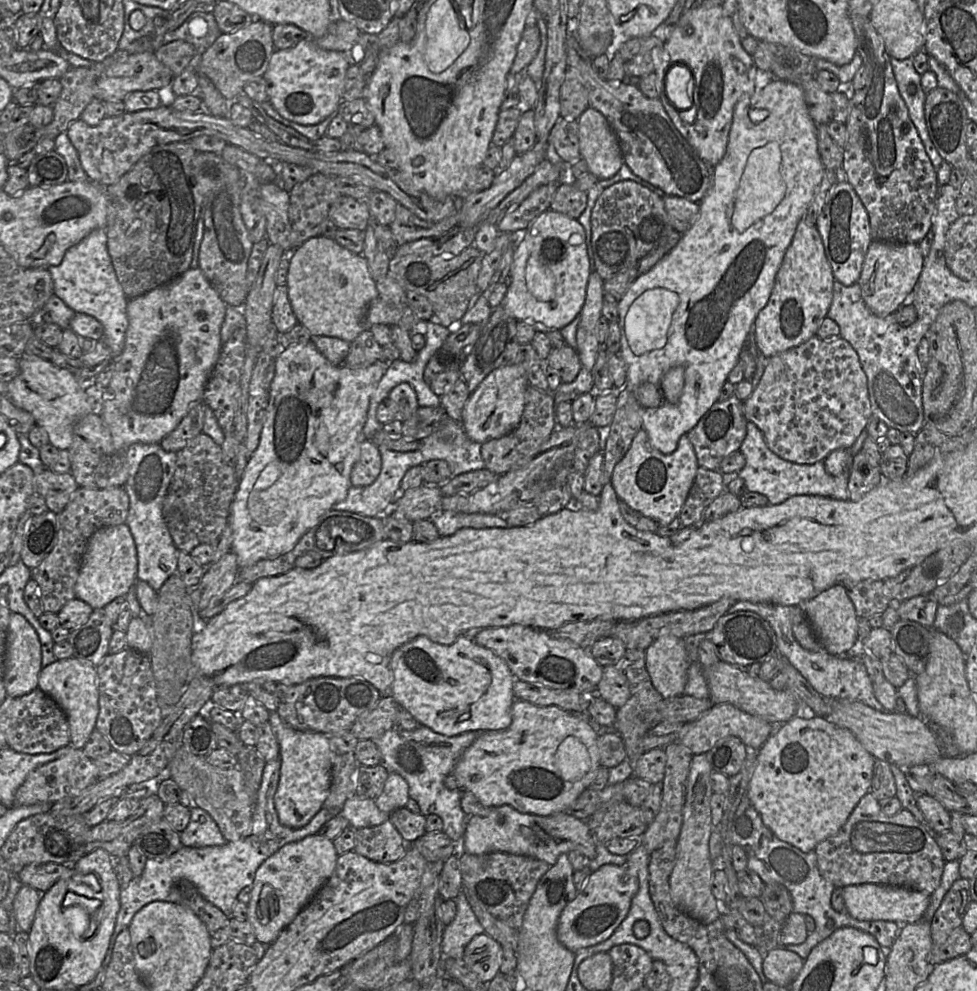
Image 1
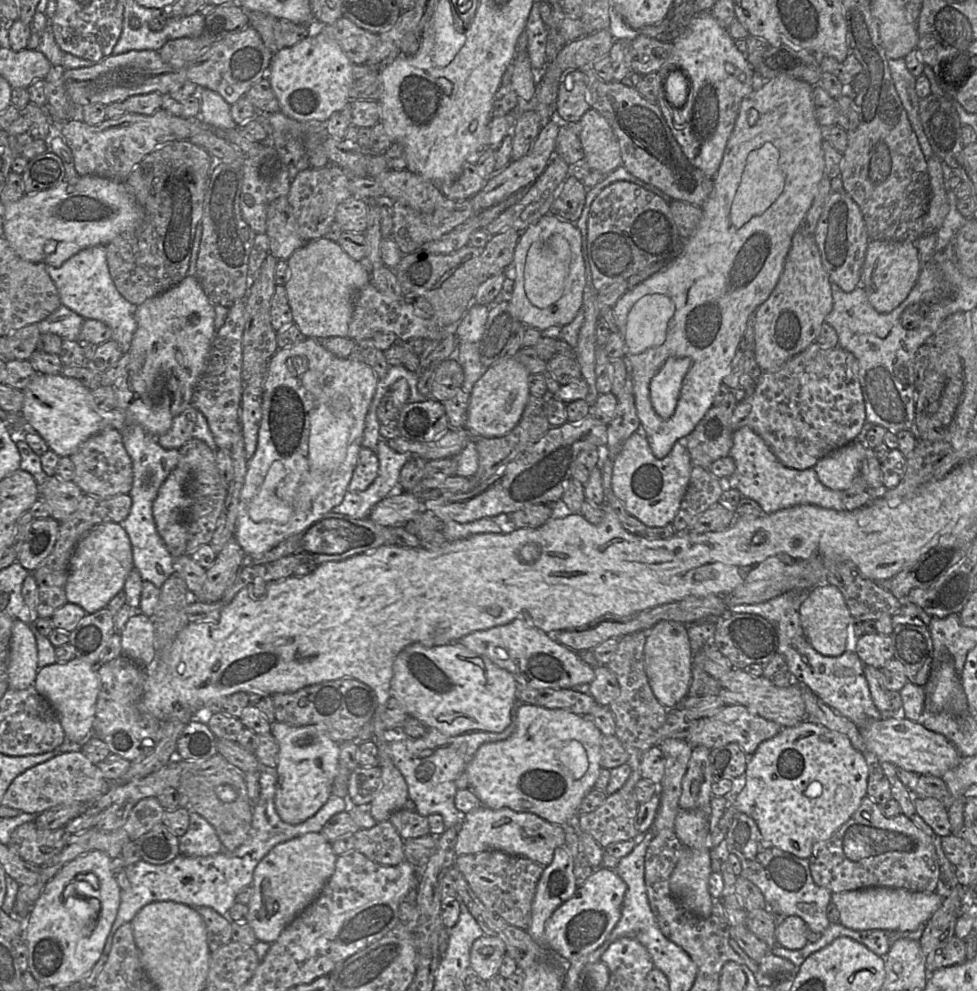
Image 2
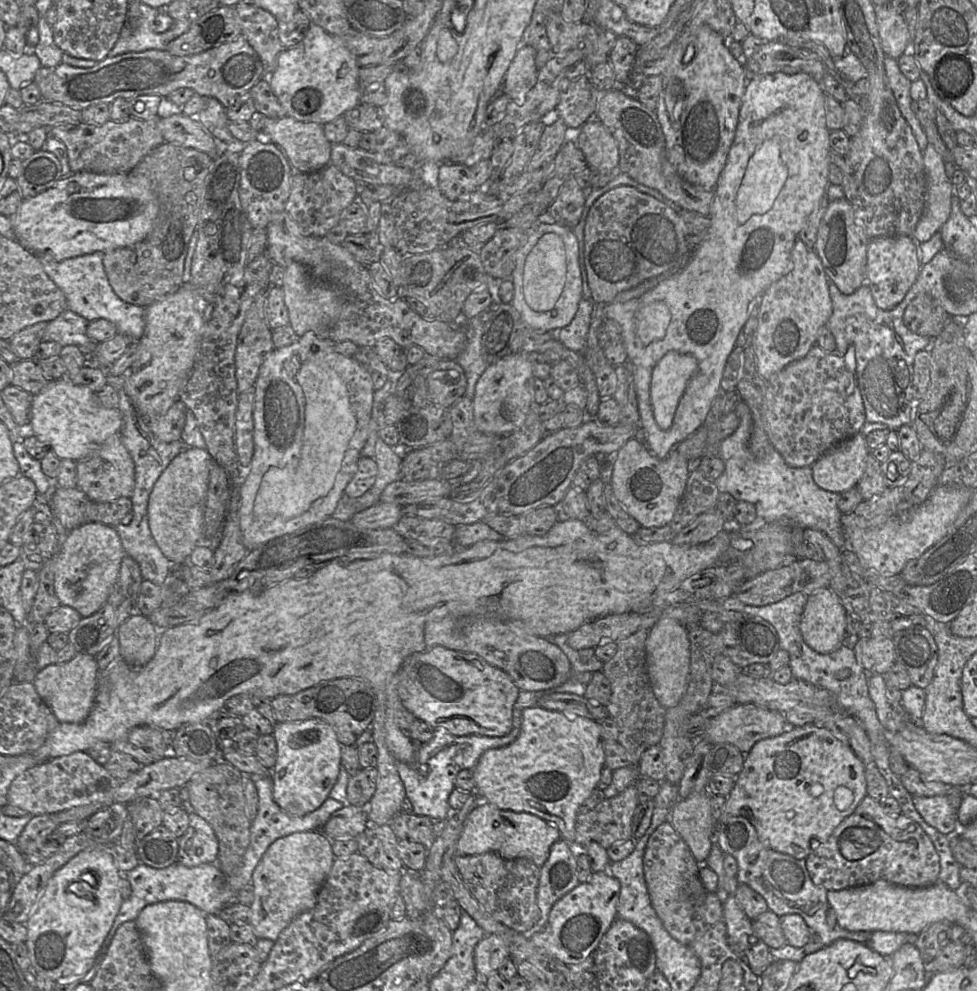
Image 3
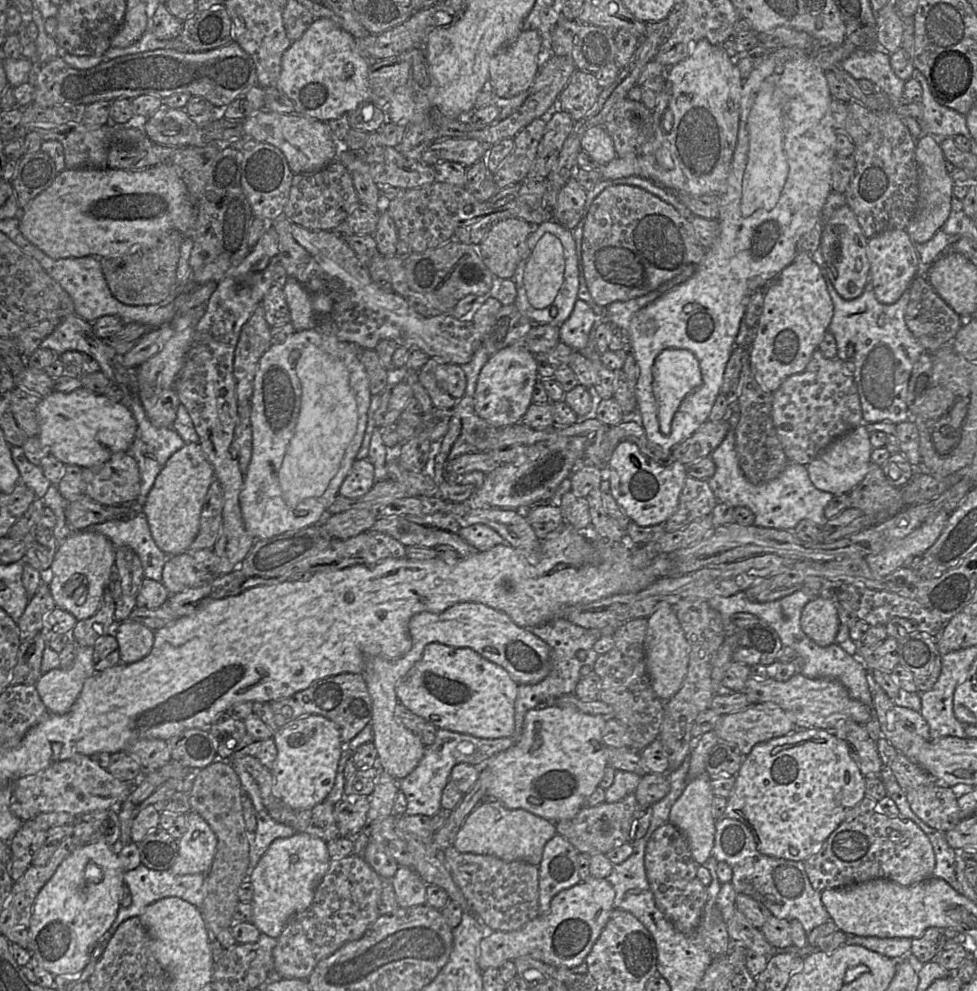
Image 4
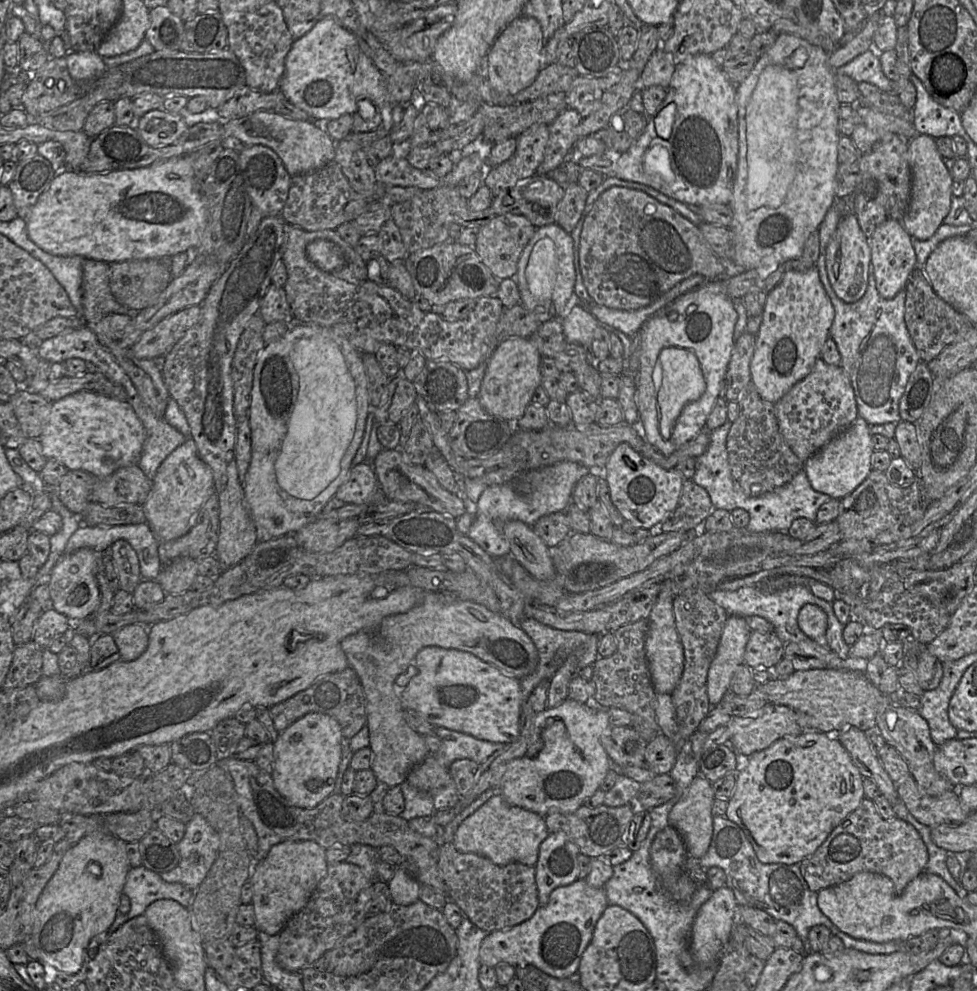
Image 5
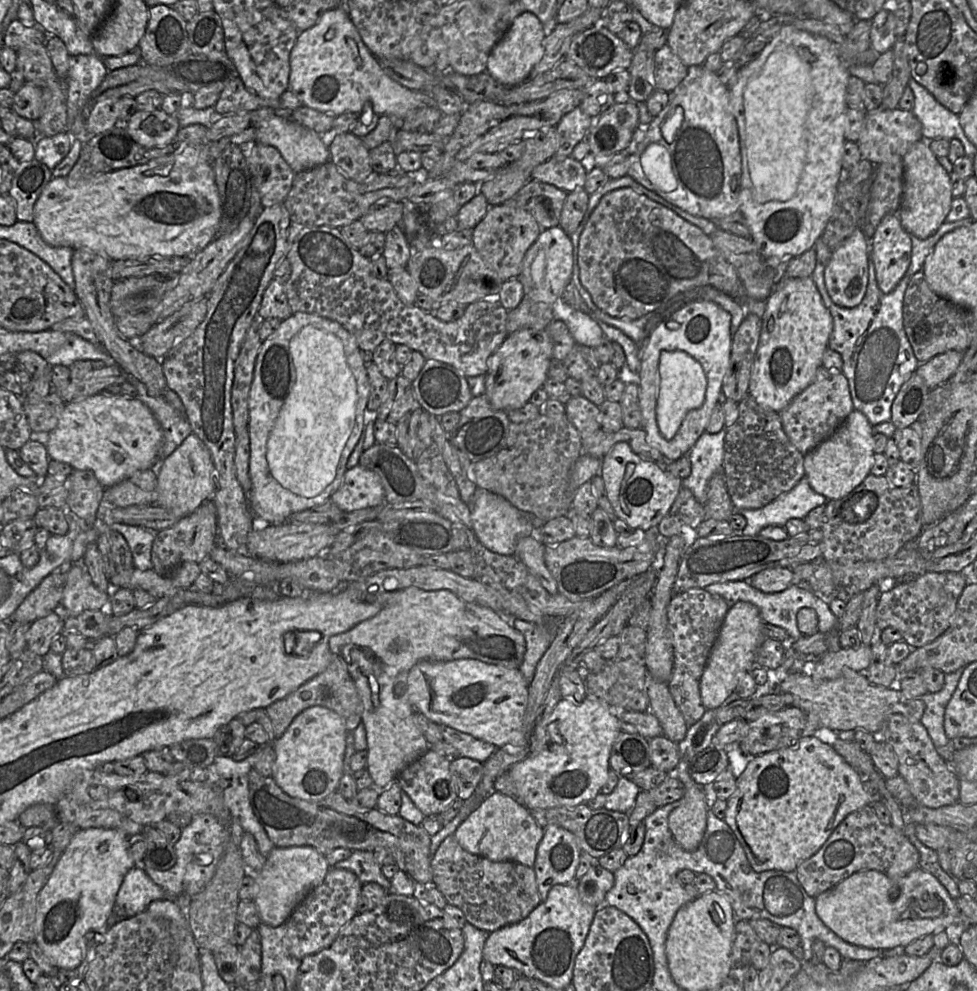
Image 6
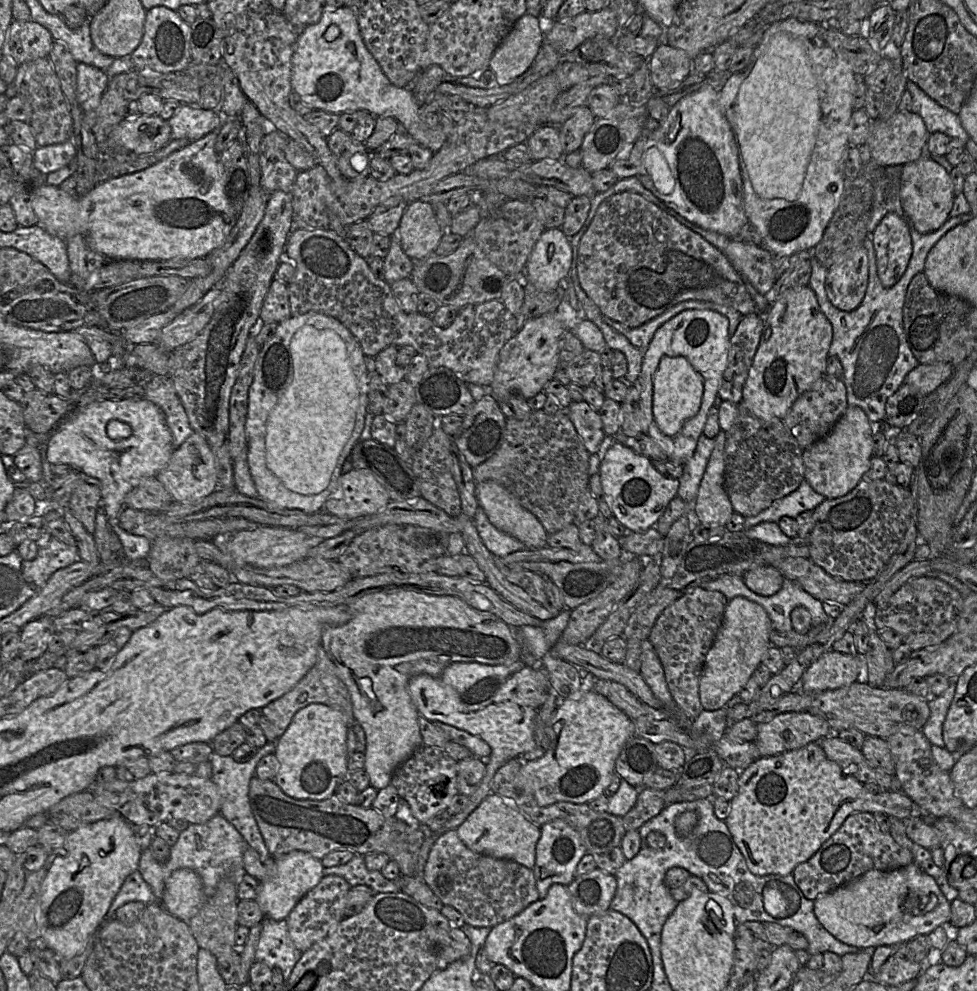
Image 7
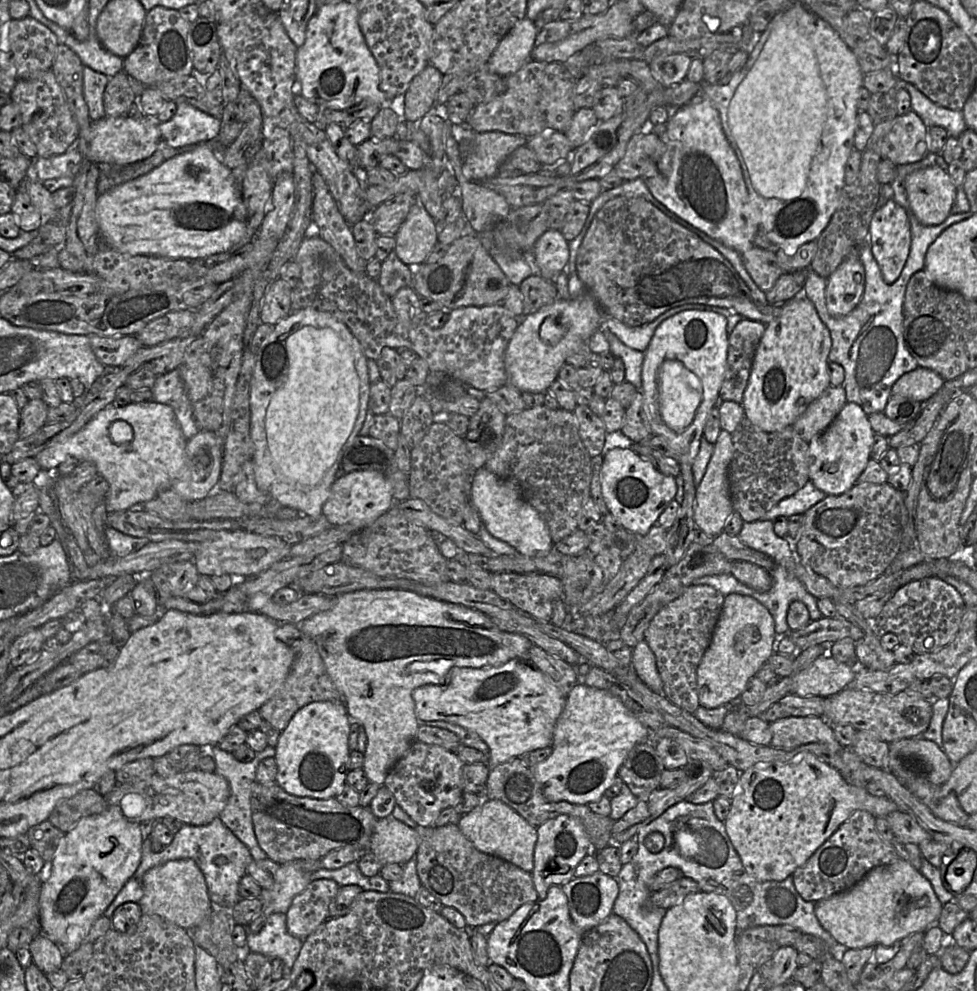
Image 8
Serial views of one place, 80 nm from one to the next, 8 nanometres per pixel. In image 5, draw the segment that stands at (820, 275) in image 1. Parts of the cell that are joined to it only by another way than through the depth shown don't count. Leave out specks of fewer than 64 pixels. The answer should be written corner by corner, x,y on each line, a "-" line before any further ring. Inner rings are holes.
789,267
779,284
768,293
750,364
752,382
763,399
775,404
811,373
830,337
834,317
834,307
817,268
795,271

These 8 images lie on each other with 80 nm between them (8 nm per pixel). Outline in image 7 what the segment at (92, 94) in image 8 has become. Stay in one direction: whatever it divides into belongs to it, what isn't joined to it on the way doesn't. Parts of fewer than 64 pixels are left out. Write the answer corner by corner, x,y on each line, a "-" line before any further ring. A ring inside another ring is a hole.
77,62
77,101
83,111
85,123
92,128
97,122
98,108
108,87
107,73
94,66

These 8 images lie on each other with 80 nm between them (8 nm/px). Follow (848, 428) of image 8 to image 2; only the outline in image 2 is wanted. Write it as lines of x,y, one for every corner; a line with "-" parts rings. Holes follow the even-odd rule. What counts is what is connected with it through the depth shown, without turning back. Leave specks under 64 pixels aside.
854,440
828,453
813,467
819,481
832,490
847,490
860,474
865,450
864,444

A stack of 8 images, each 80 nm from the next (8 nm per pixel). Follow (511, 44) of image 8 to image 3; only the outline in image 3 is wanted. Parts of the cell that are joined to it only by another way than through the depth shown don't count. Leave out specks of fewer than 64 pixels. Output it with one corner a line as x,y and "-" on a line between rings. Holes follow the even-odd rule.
532,46
518,48
504,76
502,91
519,105
536,83
538,68
535,57
536,50

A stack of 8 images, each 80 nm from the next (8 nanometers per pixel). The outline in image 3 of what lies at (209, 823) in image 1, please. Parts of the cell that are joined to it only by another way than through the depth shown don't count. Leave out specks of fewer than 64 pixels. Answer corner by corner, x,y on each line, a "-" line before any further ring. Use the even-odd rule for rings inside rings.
189,811
189,826
178,838
177,862
187,867
217,863
219,842
211,825
201,816

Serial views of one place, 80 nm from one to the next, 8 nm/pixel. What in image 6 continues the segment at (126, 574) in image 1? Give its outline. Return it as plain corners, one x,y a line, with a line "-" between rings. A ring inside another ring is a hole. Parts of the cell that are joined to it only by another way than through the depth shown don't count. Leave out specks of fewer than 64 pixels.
82,561
68,572
61,603
53,610
60,616
77,616
85,610
106,610
110,593
99,590

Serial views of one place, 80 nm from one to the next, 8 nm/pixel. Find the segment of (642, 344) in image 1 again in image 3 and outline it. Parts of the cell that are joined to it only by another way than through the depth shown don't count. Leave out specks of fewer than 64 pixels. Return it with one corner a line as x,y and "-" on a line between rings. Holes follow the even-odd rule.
655,301
637,311
637,337
643,344
651,344
663,339
671,320
671,312
666,303

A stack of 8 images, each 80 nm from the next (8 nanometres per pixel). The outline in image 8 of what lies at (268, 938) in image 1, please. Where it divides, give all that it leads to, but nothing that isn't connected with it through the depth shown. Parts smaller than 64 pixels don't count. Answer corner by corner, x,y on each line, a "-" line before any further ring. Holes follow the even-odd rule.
296,861
280,865
272,889
262,889
260,898
264,903
264,913
286,914
294,897
300,894
312,881
310,874
300,868

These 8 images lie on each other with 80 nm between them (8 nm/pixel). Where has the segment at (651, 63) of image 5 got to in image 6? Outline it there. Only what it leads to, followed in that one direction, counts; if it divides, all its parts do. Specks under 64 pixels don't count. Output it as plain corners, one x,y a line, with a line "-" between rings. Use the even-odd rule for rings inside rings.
663,45
654,54
654,88
670,93
688,75
688,67

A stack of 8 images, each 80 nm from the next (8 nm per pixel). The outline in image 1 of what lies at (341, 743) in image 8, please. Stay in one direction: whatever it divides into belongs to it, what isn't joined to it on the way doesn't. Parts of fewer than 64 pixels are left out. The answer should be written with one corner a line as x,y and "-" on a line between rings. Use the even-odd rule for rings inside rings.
277,711
269,713
269,722
278,740
281,760
280,778
274,796
278,819
283,826
302,828
323,808
329,795
336,754
333,754
327,736
313,731
295,730
283,722

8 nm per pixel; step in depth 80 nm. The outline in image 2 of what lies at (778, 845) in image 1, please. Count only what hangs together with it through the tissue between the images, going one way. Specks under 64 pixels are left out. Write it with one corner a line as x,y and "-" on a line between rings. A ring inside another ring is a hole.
737,812
735,814
725,836
725,844
726,851
735,854
741,862
742,870
740,875
754,883
761,890
767,908
773,915
777,918
799,916
805,921
810,931
820,934
817,941
808,942
798,950
788,950
780,945
776,945
771,950
776,956
790,960
796,968
799,968
811,954
841,936
850,937
864,944
879,956
885,956
893,942
899,938
907,937
919,940
921,937
923,928
912,932
889,933
881,929
853,930
844,927
839,922
830,923
827,916
827,907
831,901
832,893
828,889
815,884
809,868
809,859
799,858
772,846
770,842
763,838
756,822
744,813

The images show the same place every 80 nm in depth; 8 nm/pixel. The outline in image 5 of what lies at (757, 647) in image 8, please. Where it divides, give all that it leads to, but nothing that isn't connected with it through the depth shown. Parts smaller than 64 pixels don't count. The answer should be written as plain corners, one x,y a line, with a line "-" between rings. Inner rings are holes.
729,616
716,654
707,675
707,695
711,706
717,706
730,689
735,669
743,664
746,644
751,634
745,617

